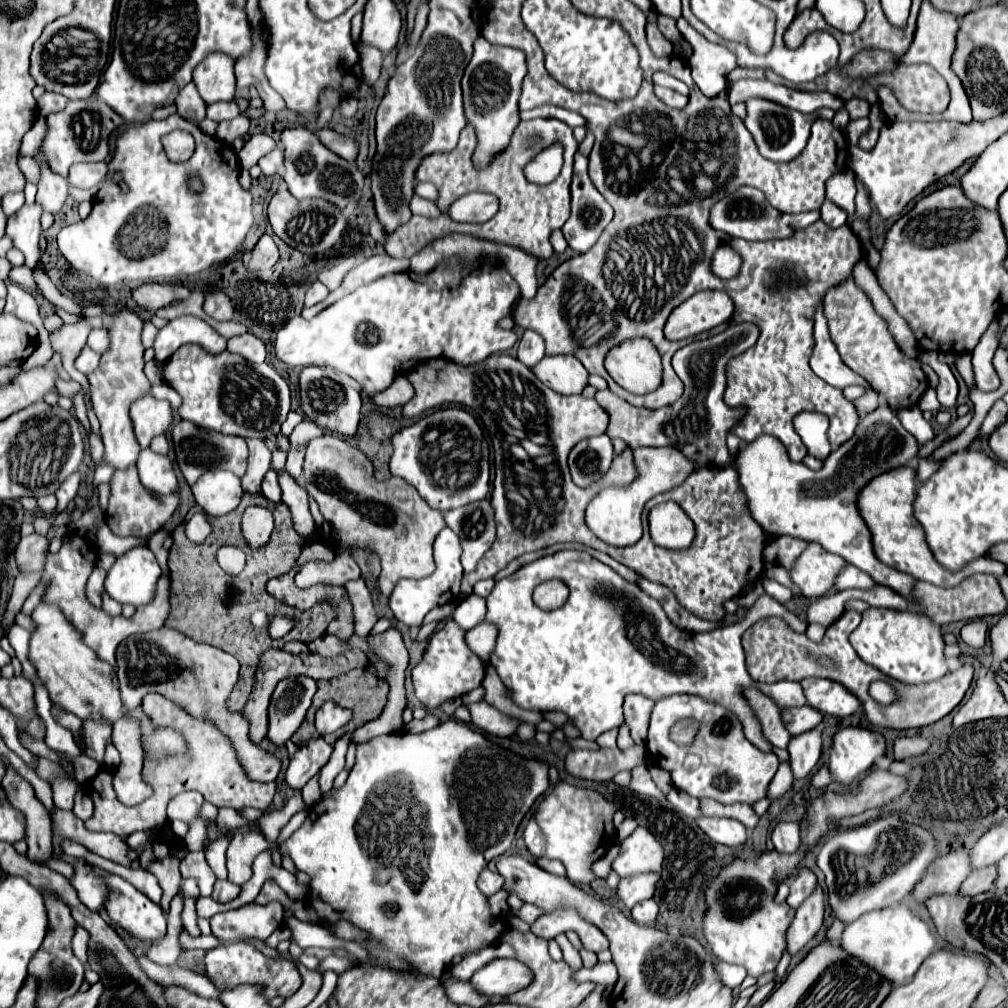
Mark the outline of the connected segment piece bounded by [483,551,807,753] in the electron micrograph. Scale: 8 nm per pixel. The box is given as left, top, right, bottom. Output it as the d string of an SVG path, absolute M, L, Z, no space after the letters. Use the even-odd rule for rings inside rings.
M559 551L549 557L541 557L529 565L523 565L513 575L495 583L491 595L487 597L487 613L485 623L493 623L499 629L497 647L491 655L491 665L497 669L497 675L503 679L503 685L513 691L513 701L531 711L563 711L569 717L569 723L579 729L583 739L595 741L601 733L619 727L623 717L623 699L629 693L641 693L653 701L675 695L675 693L689 693L699 695L707 701L725 705L733 709L741 717L745 727L747 739L761 749L763 753L771 753L773 745L761 731L761 723L755 711L749 707L749 701L743 695L745 687L757 687L765 691L775 701L805 701L803 689L797 681L777 681L771 685L755 683L747 669L745 669L745 655L741 645L741 635L755 625L755 621L765 617L781 617L793 631L805 632L807 623L801 621L797 615L789 613L779 601L769 595L761 595L751 611L745 615L743 621L707 631L707 633L693 633L679 629L663 611L661 603L645 593L639 585L625 581L619 573L611 567L603 565L601 561L593 559L585 551ZM549 579L561 579L569 587L569 599L563 607L555 611L541 611L531 601L533 589Z

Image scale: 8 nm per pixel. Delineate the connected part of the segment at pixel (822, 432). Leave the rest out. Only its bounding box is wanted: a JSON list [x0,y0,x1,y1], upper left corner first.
[793,411,833,461]

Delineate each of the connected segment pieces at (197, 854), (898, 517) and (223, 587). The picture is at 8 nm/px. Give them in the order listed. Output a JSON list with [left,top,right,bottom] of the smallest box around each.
[[180,851,215,895],[857,467,1007,587],[165,493,339,709]]

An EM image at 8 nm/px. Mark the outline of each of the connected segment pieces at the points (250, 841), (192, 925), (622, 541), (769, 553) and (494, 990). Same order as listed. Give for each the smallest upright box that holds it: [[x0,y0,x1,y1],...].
[[217,827,269,886],[183,899,201,937],[585,447,695,547],[763,537,807,569],[469,959,531,997]]

